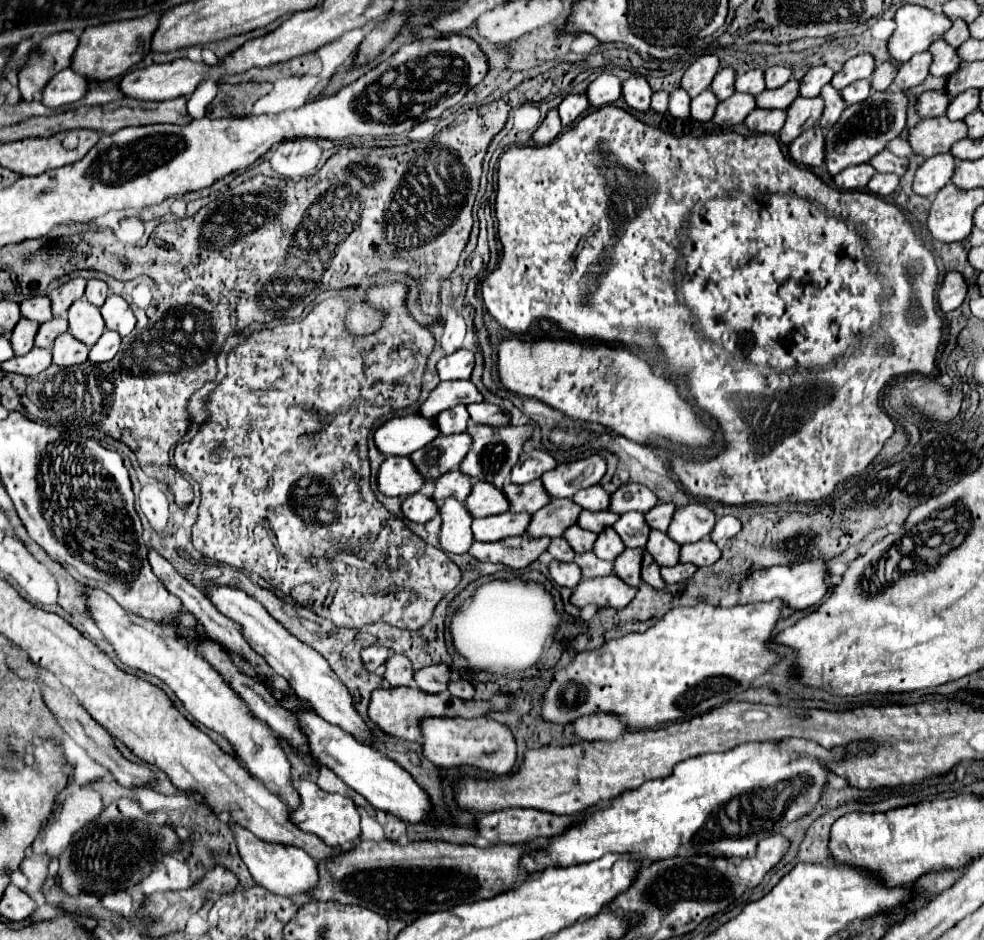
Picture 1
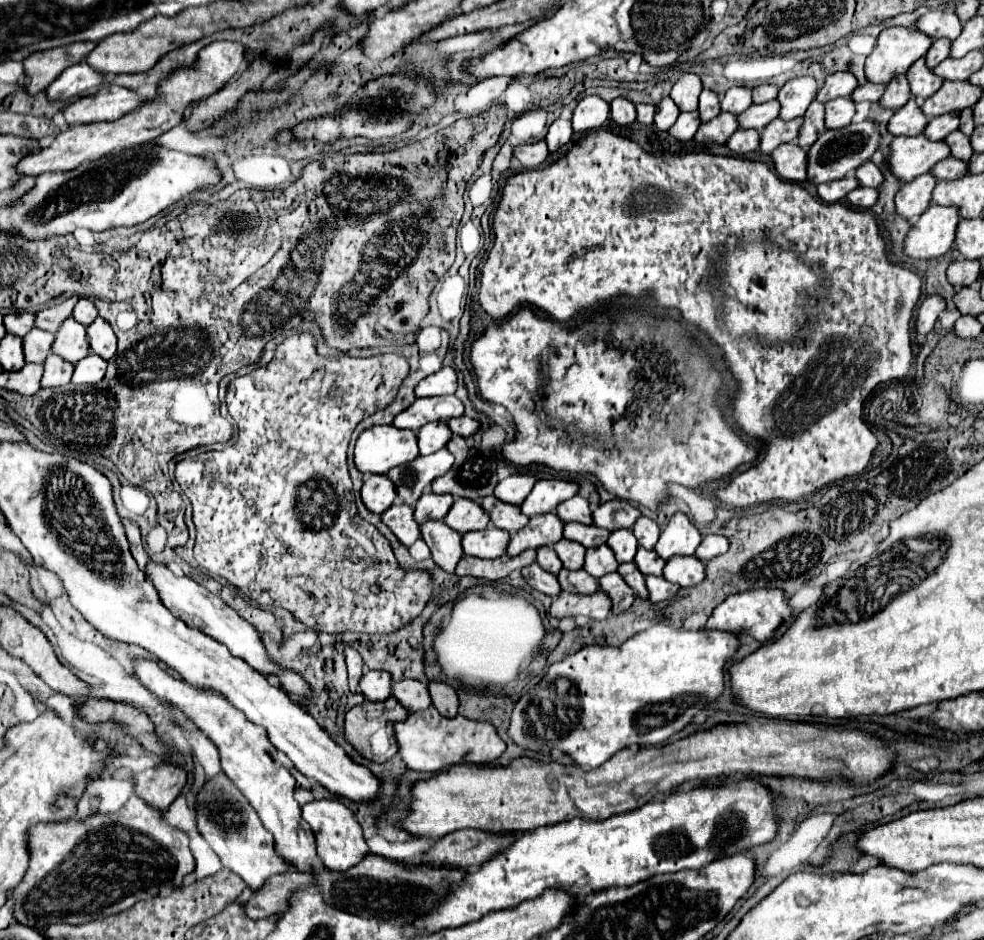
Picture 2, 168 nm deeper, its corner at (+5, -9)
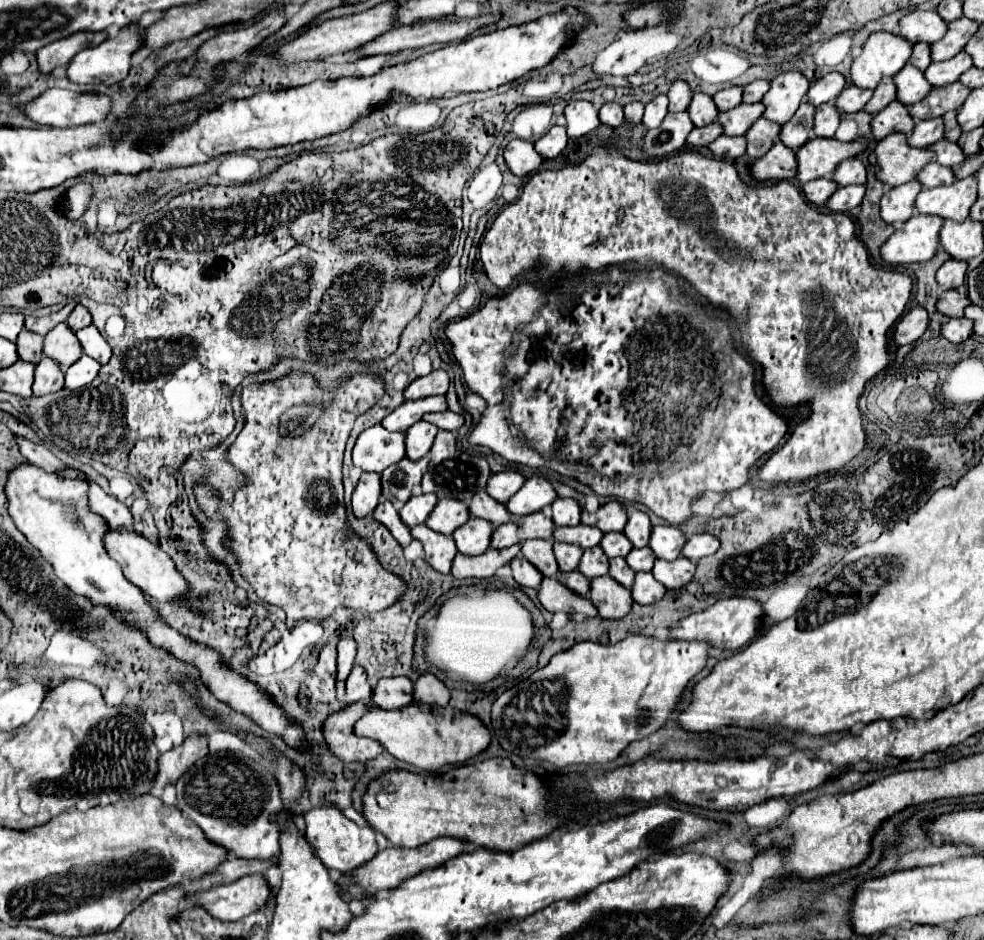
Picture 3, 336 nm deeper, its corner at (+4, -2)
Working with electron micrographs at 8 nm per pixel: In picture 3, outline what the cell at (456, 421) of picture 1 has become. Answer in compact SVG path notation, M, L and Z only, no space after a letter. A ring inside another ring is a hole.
M420 420L414 426L410 426L406 430L406 456L412 460L426 456L432 448L436 432L438 428L426 420Z

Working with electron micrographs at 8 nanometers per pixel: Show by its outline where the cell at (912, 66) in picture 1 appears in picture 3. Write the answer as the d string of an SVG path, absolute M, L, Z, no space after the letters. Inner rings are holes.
M884 78L880 82L880 86L874 90L874 96L870 98L870 102L864 106L866 112L870 114L878 114L880 110L884 110L892 100L896 100L896 84L894 78Z

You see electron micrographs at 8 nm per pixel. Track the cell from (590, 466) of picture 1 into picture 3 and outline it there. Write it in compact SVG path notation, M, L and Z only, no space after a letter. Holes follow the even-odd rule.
M534 476L534 478L526 480L526 484L518 490L518 494L514 498L508 500L506 508L514 516L526 516L532 512L540 512L544 506L552 504L554 500L556 500L554 486L546 478Z

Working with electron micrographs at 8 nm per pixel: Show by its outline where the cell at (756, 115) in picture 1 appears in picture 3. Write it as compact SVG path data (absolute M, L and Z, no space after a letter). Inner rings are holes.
M722 134L708 148L720 158L738 158L746 152L746 136L726 136L726 134Z

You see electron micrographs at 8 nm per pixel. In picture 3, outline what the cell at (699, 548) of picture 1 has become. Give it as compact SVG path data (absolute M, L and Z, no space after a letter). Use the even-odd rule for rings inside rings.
M684 556L676 558L672 562L656 560L656 564L652 568L654 578L658 578L658 582L662 582L670 590L686 586L692 580L694 572L696 572L696 564L690 558L684 558Z

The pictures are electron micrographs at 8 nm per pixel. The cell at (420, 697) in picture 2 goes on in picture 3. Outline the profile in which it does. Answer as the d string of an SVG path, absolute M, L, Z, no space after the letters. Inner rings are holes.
M406 676L382 678L374 686L372 700L382 710L400 710L414 702L414 682Z

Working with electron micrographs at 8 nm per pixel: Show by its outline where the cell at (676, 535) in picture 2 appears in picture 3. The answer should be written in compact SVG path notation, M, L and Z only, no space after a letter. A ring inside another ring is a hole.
M654 526L652 536L650 536L650 548L654 550L656 558L664 560L676 560L686 544L686 536L680 528L676 526Z

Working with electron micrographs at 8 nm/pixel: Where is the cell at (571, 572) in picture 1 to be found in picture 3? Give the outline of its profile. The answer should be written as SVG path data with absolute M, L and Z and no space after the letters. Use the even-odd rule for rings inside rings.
M522 554L516 556L512 560L512 570L514 570L514 580L520 584L520 586L528 586L528 588L540 588L540 582L542 582L542 574L538 568L534 568L534 564L530 564Z

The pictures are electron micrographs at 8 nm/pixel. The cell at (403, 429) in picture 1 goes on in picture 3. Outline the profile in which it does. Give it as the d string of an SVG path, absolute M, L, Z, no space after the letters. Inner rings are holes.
M374 424L366 428L352 450L354 466L364 472L384 472L390 464L400 462L406 456L406 434L404 432L388 432L382 424Z

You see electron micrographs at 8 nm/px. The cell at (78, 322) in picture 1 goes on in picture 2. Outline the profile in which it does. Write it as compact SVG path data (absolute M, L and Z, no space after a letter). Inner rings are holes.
M69 317L67 321L63 321L63 325L59 327L59 331L55 333L55 341L51 351L59 357L63 357L69 363L77 363L83 357L87 357L89 353L89 345L87 345L87 333L85 333L85 325L77 323L73 317Z

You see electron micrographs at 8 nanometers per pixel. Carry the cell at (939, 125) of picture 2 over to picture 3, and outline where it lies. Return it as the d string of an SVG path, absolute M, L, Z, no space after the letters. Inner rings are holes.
M930 118L930 120L920 120L912 132L912 136L908 138L910 146L916 148L928 148L934 142L944 138L944 118Z

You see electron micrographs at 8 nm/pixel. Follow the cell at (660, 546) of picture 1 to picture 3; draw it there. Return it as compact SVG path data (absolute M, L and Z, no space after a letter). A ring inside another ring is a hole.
M646 546L646 548L634 548L634 550L626 556L628 566L630 566L632 570L636 570L636 572L640 572L640 570L650 572L652 566L654 566L654 560L656 560L656 556L654 556L654 552L652 552L650 546Z

